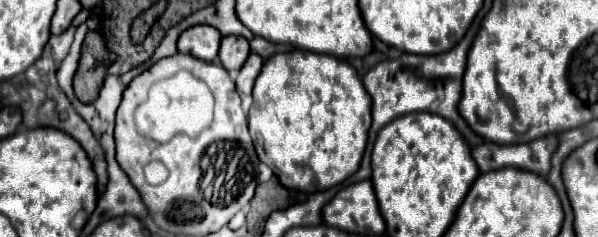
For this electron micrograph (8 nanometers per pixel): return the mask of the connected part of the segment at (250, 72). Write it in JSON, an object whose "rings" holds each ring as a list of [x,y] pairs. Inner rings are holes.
{"rings":[[[251,53],[249,57],[247,57],[247,61],[245,61],[245,65],[241,67],[241,71],[239,71],[239,77],[237,77],[237,93],[241,95],[241,99],[243,99],[243,109],[247,111],[249,107],[251,107],[251,89],[253,89],[253,83],[255,83],[255,79],[257,79],[257,75],[259,75],[259,71],[261,71],[261,65],[263,65],[263,59],[259,57],[259,55],[255,55],[255,53]]]}

